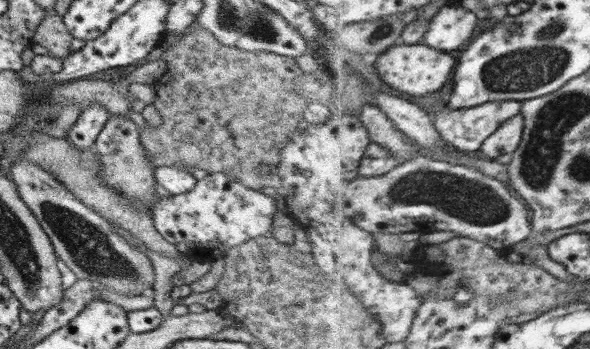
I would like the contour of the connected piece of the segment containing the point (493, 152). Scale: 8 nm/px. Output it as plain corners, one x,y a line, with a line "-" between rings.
523,113
511,118
500,127
496,134
486,139
482,148
483,153
492,159
515,153
524,140
526,128
526,117

